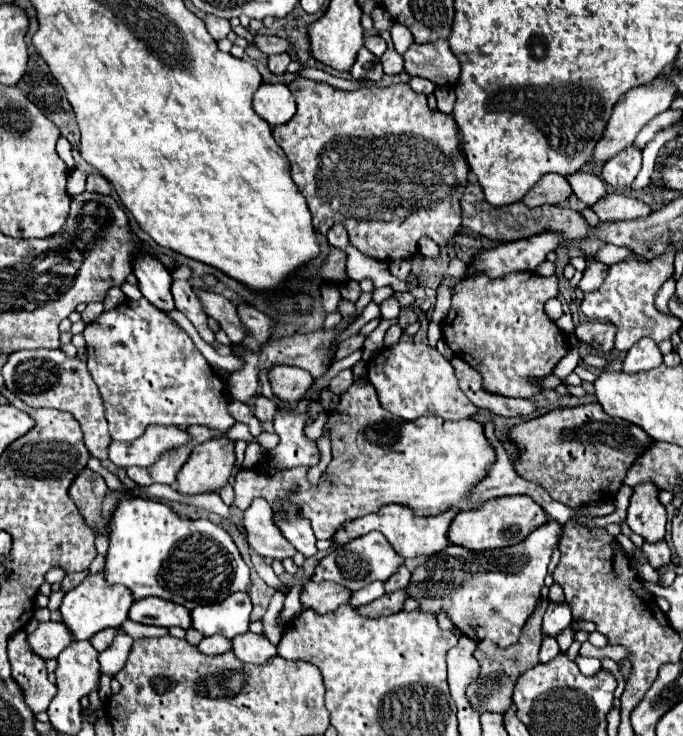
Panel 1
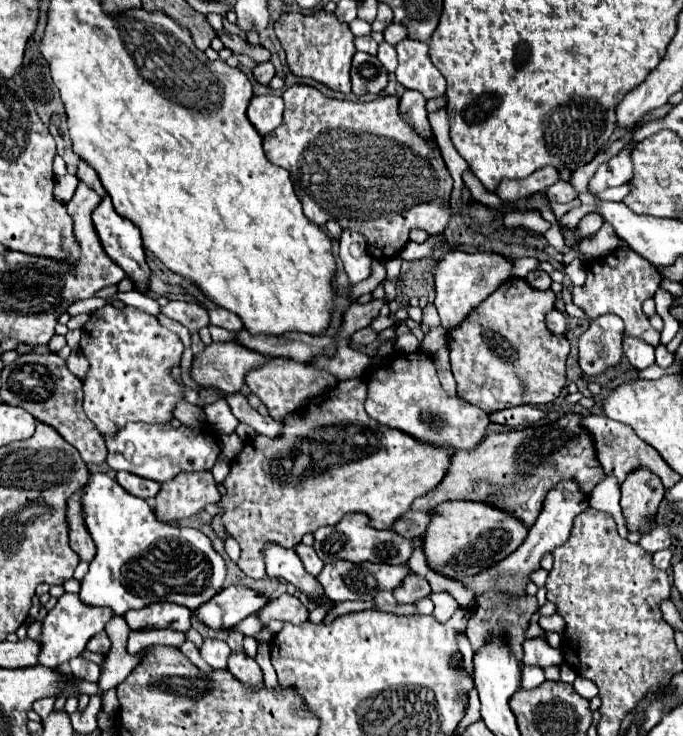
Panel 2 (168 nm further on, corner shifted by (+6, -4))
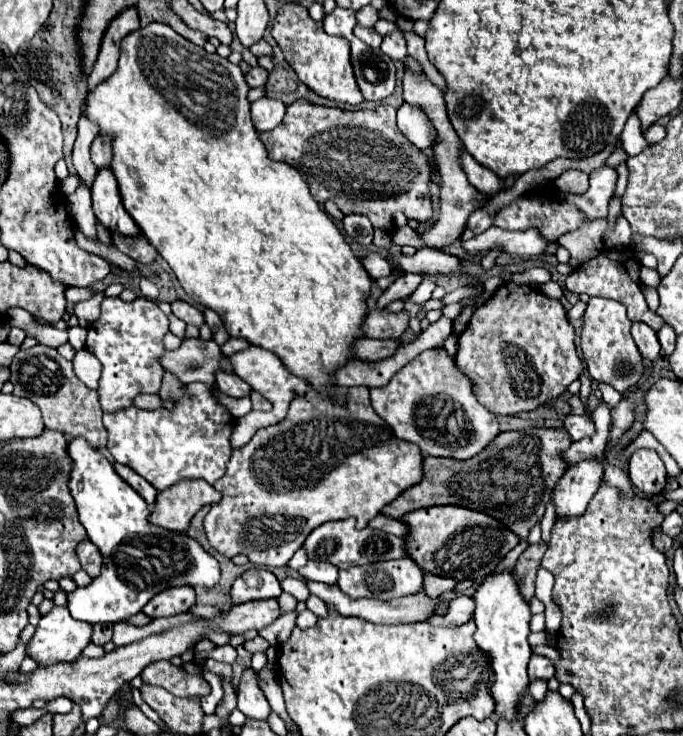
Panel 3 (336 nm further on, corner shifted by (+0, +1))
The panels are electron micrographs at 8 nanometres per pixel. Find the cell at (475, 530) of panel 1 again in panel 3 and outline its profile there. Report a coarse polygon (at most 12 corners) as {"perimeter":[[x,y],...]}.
{"perimeter":[[460,505],[402,517],[434,575],[484,579],[520,543]]}

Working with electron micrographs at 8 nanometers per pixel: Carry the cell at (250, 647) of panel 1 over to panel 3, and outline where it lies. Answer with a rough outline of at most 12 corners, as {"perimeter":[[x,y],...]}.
{"perimeter":[[244,669],[238,683],[238,709],[252,719],[268,719],[270,705],[258,673]]}

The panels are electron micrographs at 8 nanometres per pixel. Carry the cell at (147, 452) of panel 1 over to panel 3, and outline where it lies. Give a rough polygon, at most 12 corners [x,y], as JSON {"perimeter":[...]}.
{"perimeter":[[212,387],[174,411],[104,415],[112,457],[158,491],[226,473],[234,417]]}

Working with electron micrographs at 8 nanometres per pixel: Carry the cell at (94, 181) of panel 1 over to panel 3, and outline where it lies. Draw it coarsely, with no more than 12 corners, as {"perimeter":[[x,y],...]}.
{"perimeter":[[96,137],[90,155],[102,169],[110,167],[112,149],[108,137]]}

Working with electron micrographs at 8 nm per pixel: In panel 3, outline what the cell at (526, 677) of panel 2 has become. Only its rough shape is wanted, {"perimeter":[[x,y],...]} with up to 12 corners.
{"perimeter":[[544,679],[530,681],[530,695],[542,701],[548,687]]}

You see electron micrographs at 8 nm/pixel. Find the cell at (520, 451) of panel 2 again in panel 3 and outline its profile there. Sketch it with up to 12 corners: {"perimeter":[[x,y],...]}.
{"perimeter":[[564,429],[498,433],[472,459],[424,457],[384,515],[462,505],[520,539],[570,467]]}

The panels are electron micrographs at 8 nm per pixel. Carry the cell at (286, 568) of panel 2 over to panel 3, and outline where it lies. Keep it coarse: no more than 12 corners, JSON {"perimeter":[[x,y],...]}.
{"perimeter":[[306,587],[344,617],[372,623],[416,623],[436,599],[416,593],[392,601],[352,599],[340,587]]}

